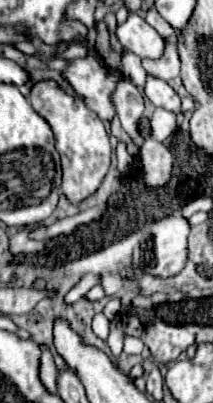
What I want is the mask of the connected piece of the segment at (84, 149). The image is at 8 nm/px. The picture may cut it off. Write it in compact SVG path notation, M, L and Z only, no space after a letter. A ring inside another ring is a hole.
M52 79L32 83L28 99L30 99L32 109L40 117L44 117L48 121L48 125L52 127L52 131L54 131L56 149L62 157L62 173L64 173L62 189L64 189L64 195L72 203L78 203L78 201L86 199L88 195L92 195L98 189L98 185L102 183L102 179L104 179L104 175L110 167L112 145L110 145L104 123L100 121L100 117L94 111L90 111L86 107L82 97L68 95Z

